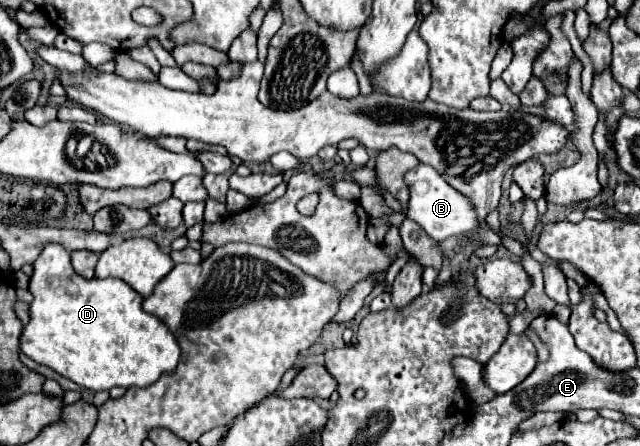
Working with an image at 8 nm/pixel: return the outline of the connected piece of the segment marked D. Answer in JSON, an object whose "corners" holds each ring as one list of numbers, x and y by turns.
{"corners":[[47,244,47,248,43,248,43,252,39,254,39,258,33,262,33,274,31,274,31,280,29,280,29,292,33,294,33,302,29,304,29,322,23,326,23,332,21,332,21,338,19,338,19,348,25,356,29,356,31,360,35,360,37,364,41,366,47,366,51,370,55,370,57,374,73,380,75,384,87,388,87,390,93,390,93,392,99,392,99,390,111,390,113,386,123,386,123,388,129,388,129,386,149,386,153,384,163,372,173,372,175,370,175,364,179,362,179,346,175,344,175,336,171,336,169,328,155,316,151,314,145,314,141,310,141,302,143,302,143,296,139,296,131,286,127,286,125,282,121,282,119,278,83,278,79,274,75,274,75,270,71,268,71,260,69,260,69,252,61,246,61,244]]}

